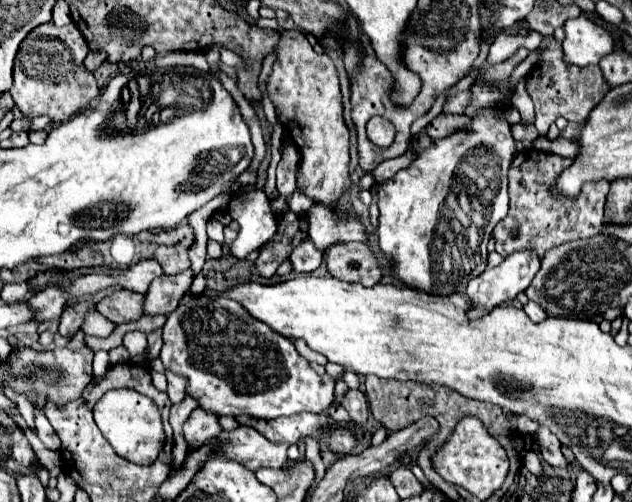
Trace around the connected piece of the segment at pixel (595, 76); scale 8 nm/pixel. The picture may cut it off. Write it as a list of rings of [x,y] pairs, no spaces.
[[[544,36],[542,48],[544,48],[544,54],[540,56],[538,66],[528,76],[528,94],[536,106],[536,130],[540,136],[548,134],[550,124],[558,116],[564,116],[582,124],[588,118],[588,112],[610,90],[610,86],[604,84],[602,72],[598,66],[578,68],[578,66],[566,64],[562,60],[562,46],[552,36]]]

